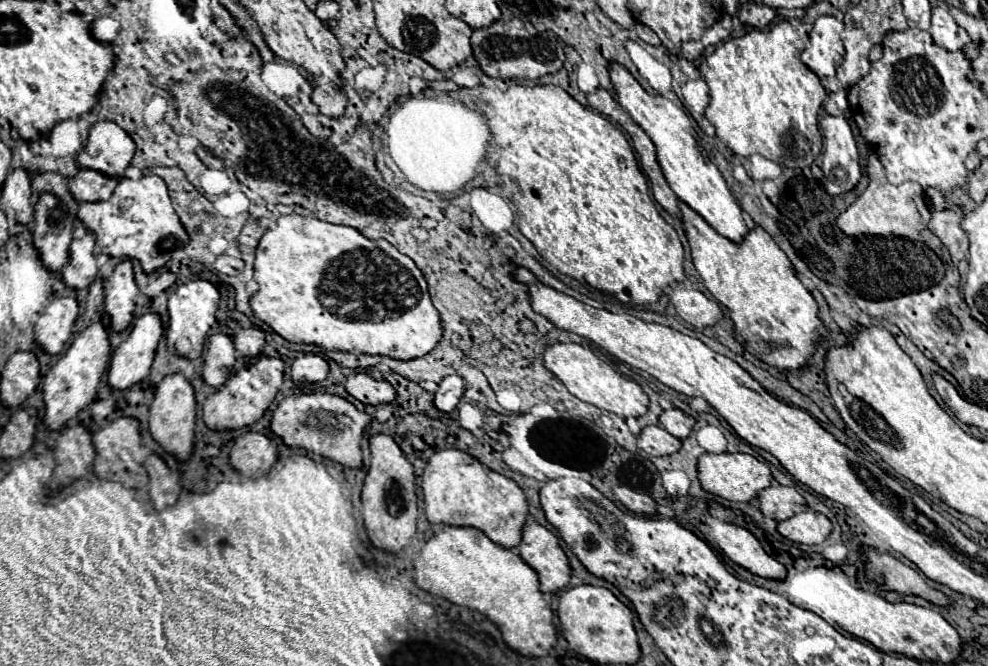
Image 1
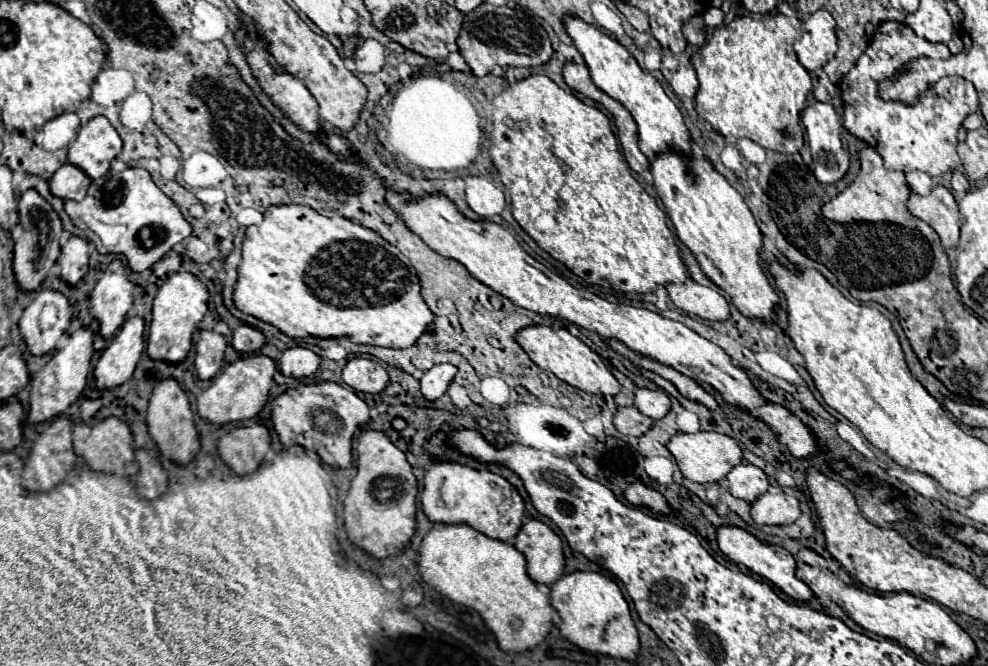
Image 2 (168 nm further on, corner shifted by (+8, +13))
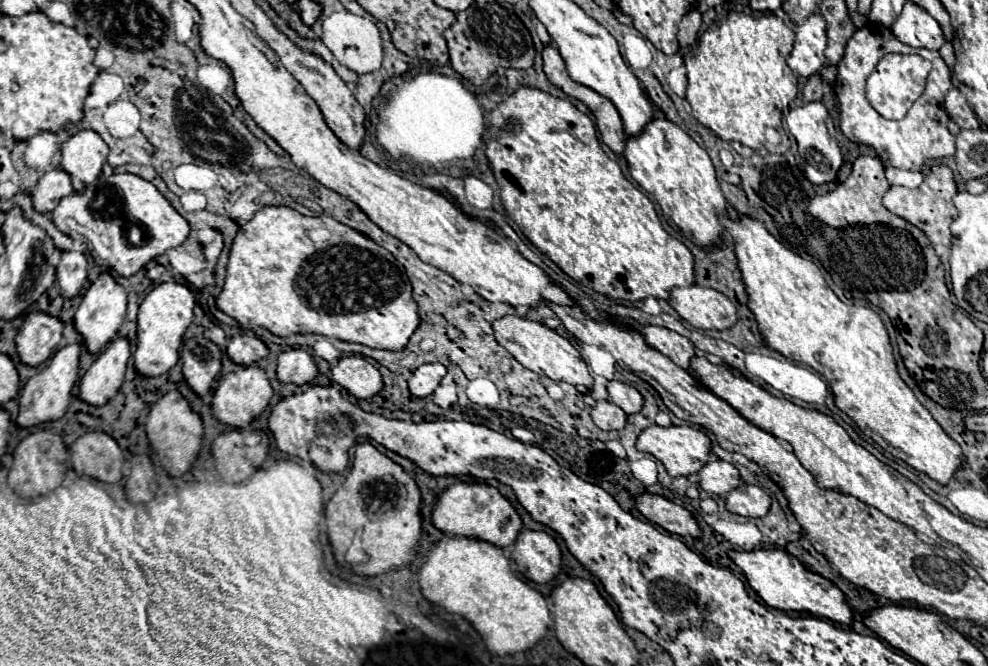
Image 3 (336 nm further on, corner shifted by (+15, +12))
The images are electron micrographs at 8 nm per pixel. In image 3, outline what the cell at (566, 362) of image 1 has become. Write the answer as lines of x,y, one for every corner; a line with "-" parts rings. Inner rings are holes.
504,316
504,318
494,320
492,328
494,328
496,342
504,346
524,368
540,376
548,376
552,380
568,382
572,386
584,386
584,388
592,386
592,376
580,352
566,338
562,338
560,334
544,326
542,322
534,322
534,320
520,318
520,316

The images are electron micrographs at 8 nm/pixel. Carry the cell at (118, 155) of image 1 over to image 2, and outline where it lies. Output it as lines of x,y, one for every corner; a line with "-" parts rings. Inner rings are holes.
97,115
81,127
77,139
69,145
69,163
81,167
91,179
109,171
111,161
121,153
123,141
107,117

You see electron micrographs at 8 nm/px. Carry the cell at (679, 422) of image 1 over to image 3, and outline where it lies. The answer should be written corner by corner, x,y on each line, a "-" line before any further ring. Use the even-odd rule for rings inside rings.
610,380
606,384
608,390
608,400
614,402
616,406
620,406
626,414
636,414
642,408
642,396
638,394
636,388
632,388
630,384
618,382
618,380

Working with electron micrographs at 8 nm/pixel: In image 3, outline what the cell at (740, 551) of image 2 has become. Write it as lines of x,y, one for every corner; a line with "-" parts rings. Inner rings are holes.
776,548
776,550
752,550
752,552
728,552
736,566
740,566
746,574
746,580
750,582
752,590
772,608
784,610
784,612
808,612
818,618
828,618
838,624
852,624
854,610
848,606
846,596
840,592
840,588
832,586
824,590
820,582
824,578
820,574
814,574
806,570
806,566
790,556
788,552

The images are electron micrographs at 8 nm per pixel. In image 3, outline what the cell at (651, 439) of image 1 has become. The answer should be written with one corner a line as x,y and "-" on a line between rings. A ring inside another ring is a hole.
608,400
596,402
590,408
590,416
592,416
594,424
602,430
620,430
620,428
624,428
624,422
626,422
624,410
620,410
616,404
612,404

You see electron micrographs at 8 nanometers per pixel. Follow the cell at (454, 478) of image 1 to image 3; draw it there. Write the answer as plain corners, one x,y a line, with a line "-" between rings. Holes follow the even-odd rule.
454,484
446,488
436,498
432,522
438,530
450,536
466,536
474,540
484,540
498,548
514,544
522,528
522,520
518,512
514,510
514,506
496,488
486,484

